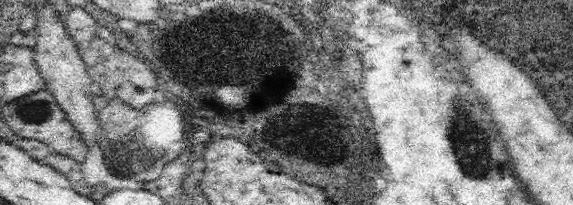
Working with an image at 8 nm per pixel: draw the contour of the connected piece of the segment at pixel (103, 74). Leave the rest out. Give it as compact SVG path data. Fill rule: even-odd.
M94 36L88 46L82 52L83 59L89 69L89 75L92 82L98 82L102 90L102 96L110 101L119 98L127 103L129 107L139 110L155 100L155 92L157 92L157 76L153 74L153 70L141 62L139 58L131 56L125 50L119 50L115 46L111 46L109 42L105 42L103 38Z

